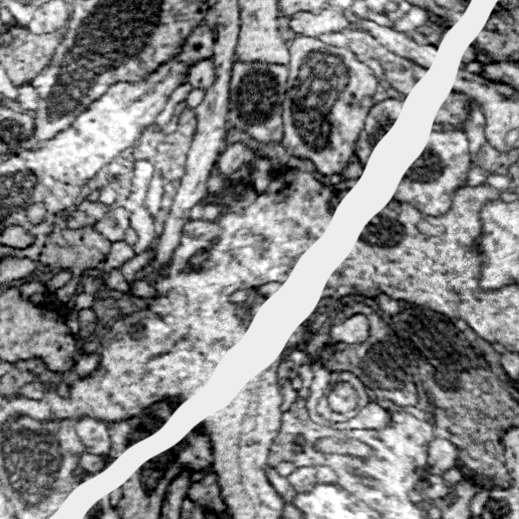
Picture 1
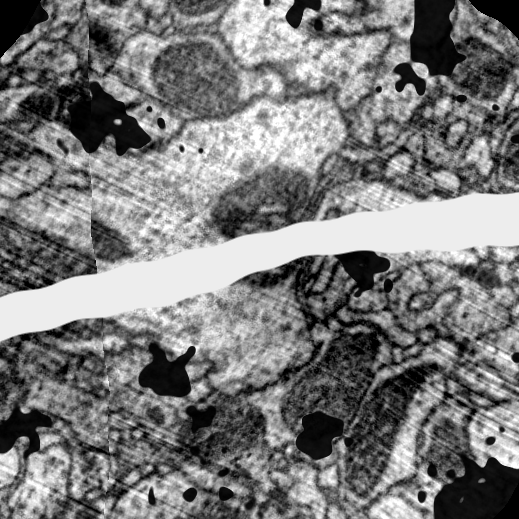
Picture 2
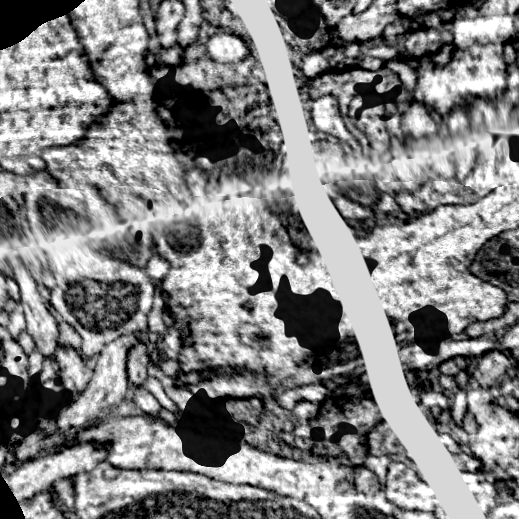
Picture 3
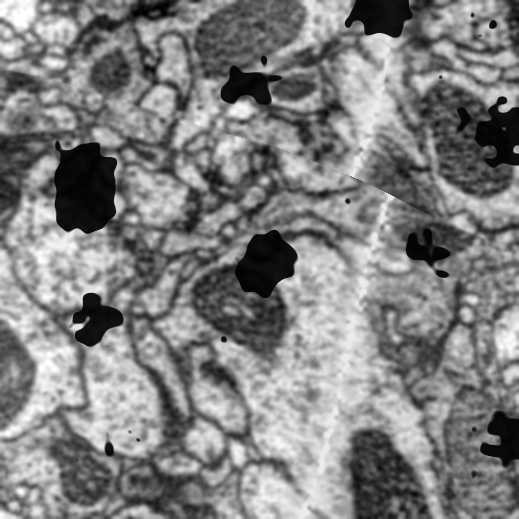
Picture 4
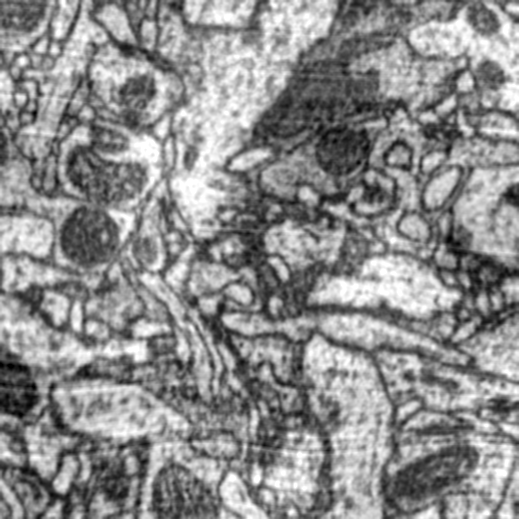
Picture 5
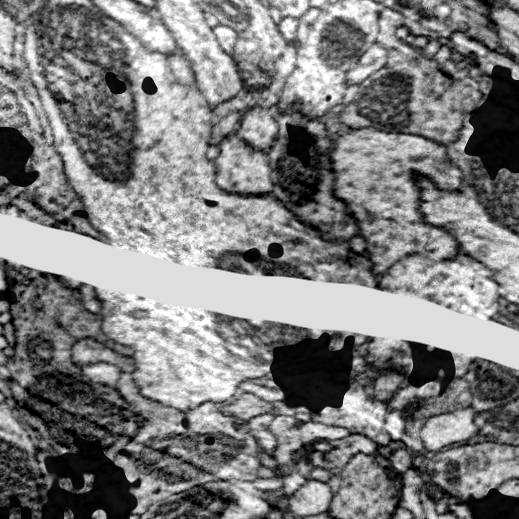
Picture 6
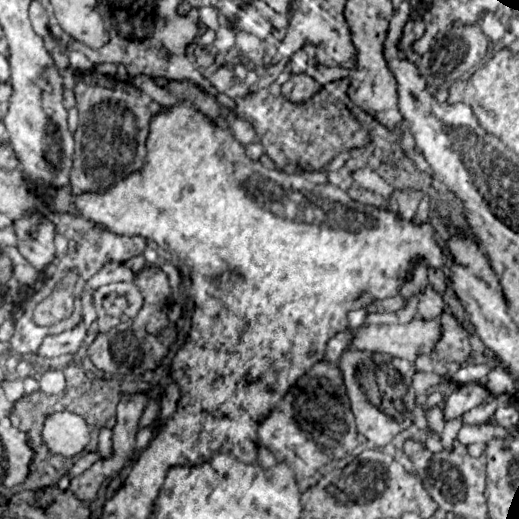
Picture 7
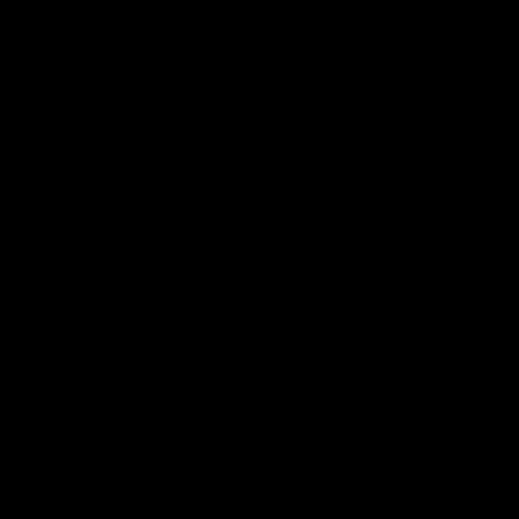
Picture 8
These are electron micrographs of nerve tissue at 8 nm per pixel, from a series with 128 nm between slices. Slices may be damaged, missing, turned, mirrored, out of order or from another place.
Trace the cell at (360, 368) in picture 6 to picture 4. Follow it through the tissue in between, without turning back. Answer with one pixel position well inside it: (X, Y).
(151, 301)

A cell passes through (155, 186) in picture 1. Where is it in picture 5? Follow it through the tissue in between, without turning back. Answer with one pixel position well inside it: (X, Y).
(142, 327)

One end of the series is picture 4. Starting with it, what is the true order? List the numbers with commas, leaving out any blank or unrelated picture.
4, 6, 2, 7, 3, 1, 5

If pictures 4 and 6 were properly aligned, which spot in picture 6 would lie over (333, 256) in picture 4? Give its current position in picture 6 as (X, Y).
(160, 375)

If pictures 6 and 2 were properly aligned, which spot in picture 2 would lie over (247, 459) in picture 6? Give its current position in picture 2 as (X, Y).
(371, 357)

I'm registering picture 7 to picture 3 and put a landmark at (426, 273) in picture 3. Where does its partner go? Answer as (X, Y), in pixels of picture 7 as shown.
(173, 187)

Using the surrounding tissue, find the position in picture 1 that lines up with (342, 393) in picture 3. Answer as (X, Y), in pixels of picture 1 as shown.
(125, 254)

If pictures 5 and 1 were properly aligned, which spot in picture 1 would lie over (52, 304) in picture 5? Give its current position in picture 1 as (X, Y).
(196, 65)

